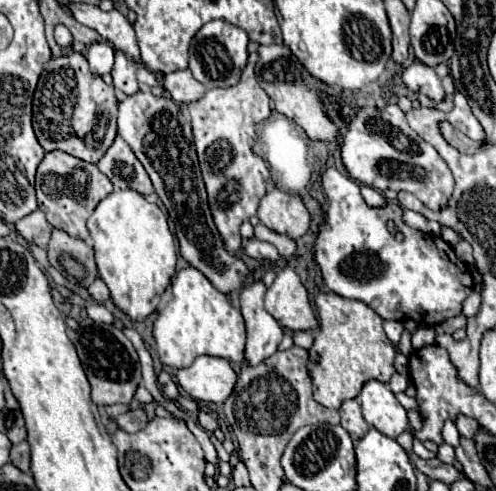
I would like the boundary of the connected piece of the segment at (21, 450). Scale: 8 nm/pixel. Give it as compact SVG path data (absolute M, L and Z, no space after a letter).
M21 441L21 443L17 443L17 445L13 445L11 447L11 463L15 465L15 467L19 467L21 471L29 471L29 445L27 445L27 441Z

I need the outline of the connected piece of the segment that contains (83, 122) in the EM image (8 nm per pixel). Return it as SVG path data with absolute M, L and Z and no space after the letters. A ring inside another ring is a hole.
M71 53L71 55L51 59L45 65L45 69L39 77L35 95L33 95L33 131L45 151L59 149L59 151L65 151L77 159L87 161L87 163L97 163L99 157L103 157L103 153L109 149L111 141L117 135L115 117L117 117L115 89L111 85L105 85L101 77L95 77L89 71L87 59L81 53Z

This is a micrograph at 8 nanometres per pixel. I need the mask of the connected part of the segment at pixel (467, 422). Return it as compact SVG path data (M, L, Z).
M459 415L457 419L455 419L455 425L457 425L457 429L459 429L459 433L463 435L463 437L473 437L475 433L477 433L477 429L479 429L479 423L475 421L475 419L471 419L471 417L465 417L465 415Z

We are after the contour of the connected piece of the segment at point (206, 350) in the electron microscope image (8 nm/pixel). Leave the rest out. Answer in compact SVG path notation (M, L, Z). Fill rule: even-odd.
M187 267L171 281L171 299L155 317L153 337L161 363L171 369L189 367L199 355L213 355L229 359L231 363L241 363L245 351L245 321L201 271Z

